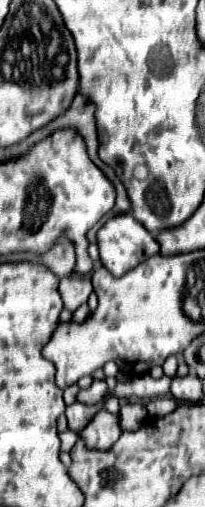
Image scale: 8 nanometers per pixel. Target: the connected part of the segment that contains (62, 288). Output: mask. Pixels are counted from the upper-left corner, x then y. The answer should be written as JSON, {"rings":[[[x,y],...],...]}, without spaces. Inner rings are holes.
{"rings":[[[72,274],[72,276],[60,280],[58,292],[60,292],[64,308],[68,308],[72,312],[80,304],[84,304],[88,300],[88,296],[92,294],[92,280],[90,280],[90,276],[74,276]]]}

